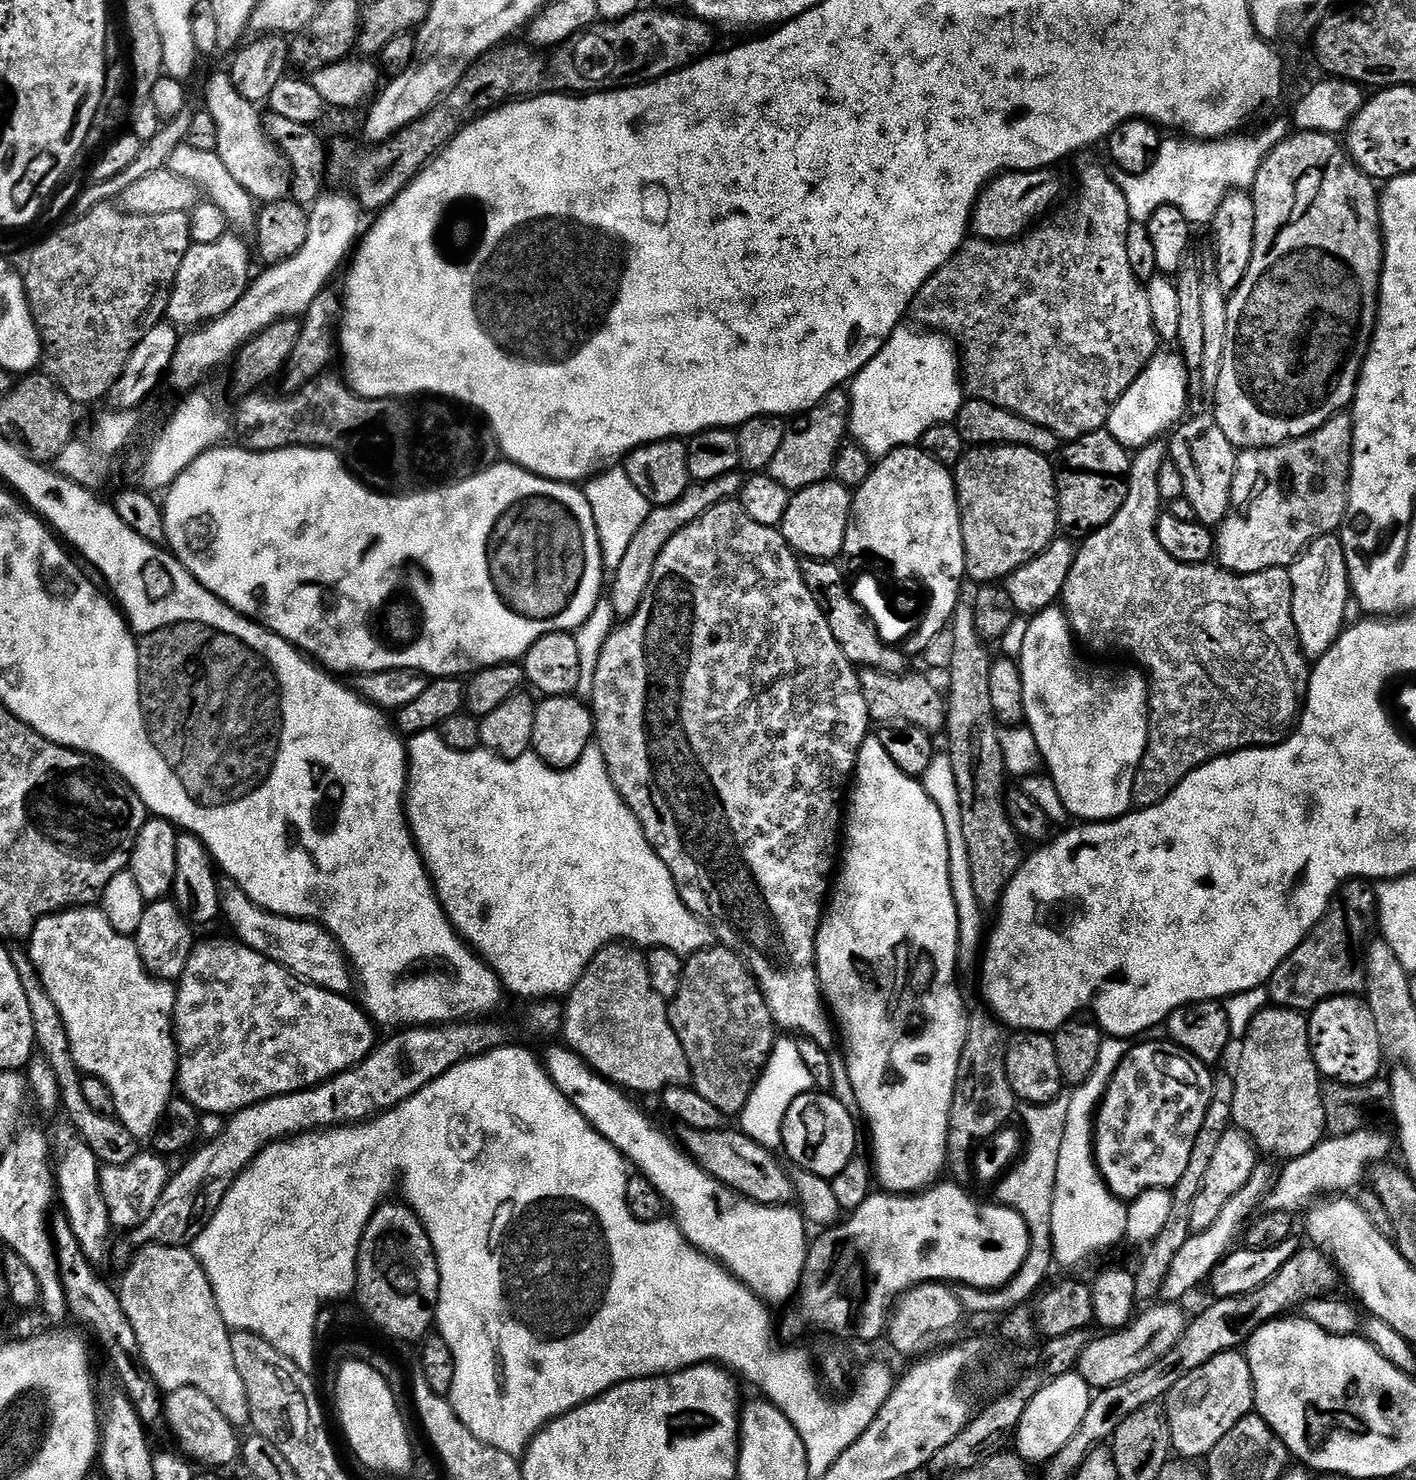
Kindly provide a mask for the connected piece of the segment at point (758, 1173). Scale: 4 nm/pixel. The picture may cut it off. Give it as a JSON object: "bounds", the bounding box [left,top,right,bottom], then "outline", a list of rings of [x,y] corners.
{"bounds":[684,1127,794,1206],"outline":[[[689,1127],[684,1136],[685,1142],[689,1144],[686,1147],[687,1155],[699,1161],[720,1183],[728,1185],[745,1200],[765,1206],[791,1205],[794,1200],[794,1180],[780,1169],[779,1162],[774,1158],[776,1156],[747,1136],[735,1136],[730,1131],[700,1131]]]}

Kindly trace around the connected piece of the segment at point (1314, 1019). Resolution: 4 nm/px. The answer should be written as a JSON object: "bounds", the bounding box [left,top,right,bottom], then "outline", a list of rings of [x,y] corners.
{"bounds":[1308,994,1381,1084],"outline":[[[1349,994],[1319,1001],[1308,1016],[1308,1037],[1321,1077],[1337,1084],[1365,1084],[1381,1075],[1378,1029],[1363,999]]]}

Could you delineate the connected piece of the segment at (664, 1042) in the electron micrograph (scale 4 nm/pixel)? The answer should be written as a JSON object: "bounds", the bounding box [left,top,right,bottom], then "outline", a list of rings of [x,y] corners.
{"bounds":[562,942,689,1094],"outline":[[[628,942],[608,944],[586,966],[582,978],[568,993],[566,1003],[562,1008],[563,1043],[571,1051],[577,1052],[589,1068],[599,1072],[605,1080],[632,1094],[660,1094],[672,1085],[689,1083],[688,1059],[682,1050],[682,1042],[678,1042],[678,1034],[674,1034],[665,997],[658,995],[650,982],[648,962],[639,947]]]}

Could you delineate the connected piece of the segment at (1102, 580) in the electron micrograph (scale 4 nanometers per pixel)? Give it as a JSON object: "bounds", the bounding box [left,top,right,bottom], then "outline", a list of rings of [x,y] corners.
{"bounds":[1062,438,1310,764],"outline":[[[1160,438],[1132,456],[1126,498],[1110,523],[1083,537],[1084,545],[1079,545],[1074,566],[1066,578],[1062,608],[1081,641],[1084,639],[1100,652],[1107,648],[1128,651],[1134,659],[1144,660],[1145,666],[1152,668],[1148,736],[1154,738],[1148,738],[1148,742],[1170,742],[1166,738],[1192,734],[1192,742],[1204,742],[1204,764],[1209,764],[1217,756],[1227,756],[1242,748],[1279,744],[1293,731],[1302,709],[1296,704],[1292,672],[1296,670],[1300,684],[1296,688],[1302,688],[1302,672],[1310,672],[1310,661],[1300,651],[1294,626],[1292,574],[1288,568],[1243,574],[1229,572],[1212,562],[1183,564],[1162,550],[1156,533],[1156,523],[1162,515],[1158,476],[1167,459],[1169,445]]]}

